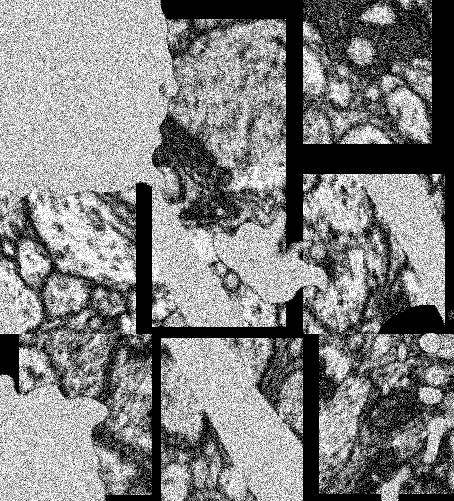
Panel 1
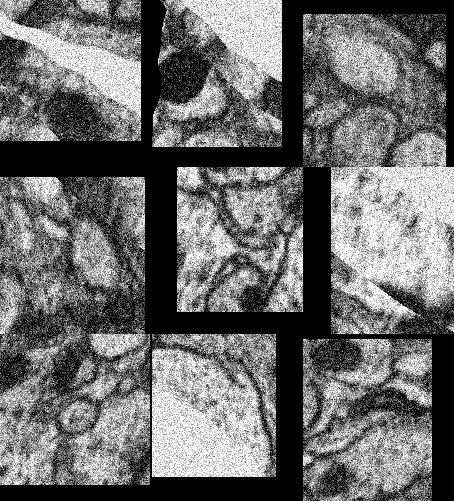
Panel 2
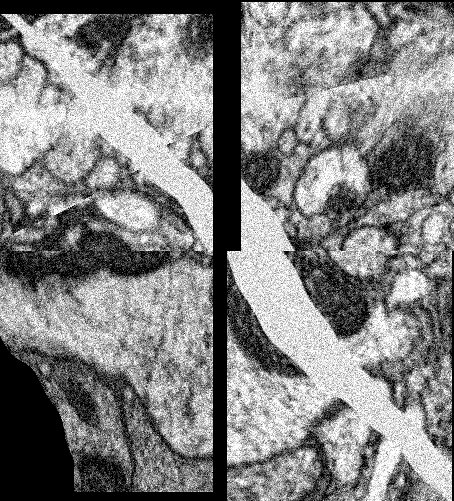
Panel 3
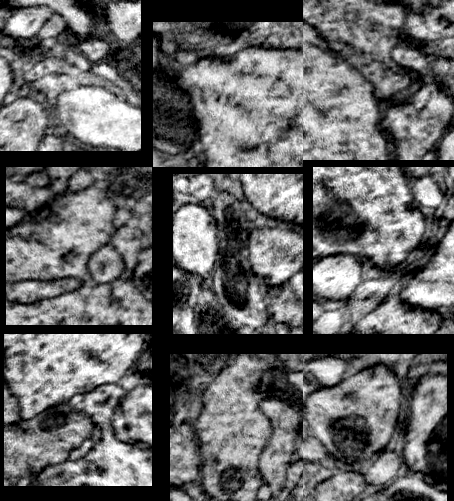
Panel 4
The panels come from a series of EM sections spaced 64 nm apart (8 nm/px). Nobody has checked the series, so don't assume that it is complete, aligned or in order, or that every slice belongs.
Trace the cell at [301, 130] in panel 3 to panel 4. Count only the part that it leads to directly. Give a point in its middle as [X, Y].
[126, 239]

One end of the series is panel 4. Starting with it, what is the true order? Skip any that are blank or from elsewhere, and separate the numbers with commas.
4, 2, 1, 3

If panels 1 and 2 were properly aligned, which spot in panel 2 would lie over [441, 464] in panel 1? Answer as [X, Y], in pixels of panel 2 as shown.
[59, 395]

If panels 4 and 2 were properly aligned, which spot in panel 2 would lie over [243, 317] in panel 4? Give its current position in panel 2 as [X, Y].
[50, 308]

